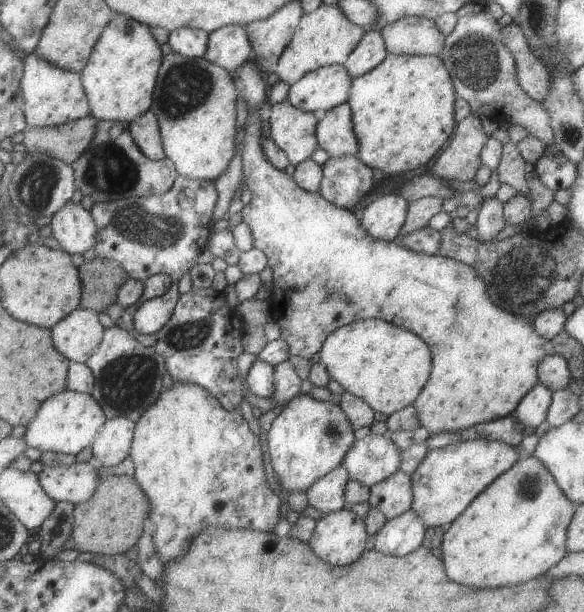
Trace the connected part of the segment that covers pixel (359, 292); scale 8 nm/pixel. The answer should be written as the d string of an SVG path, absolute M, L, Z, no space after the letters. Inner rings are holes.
M252 60L236 69L235 74L237 75L237 84L239 84L239 97L246 100L249 117L251 118L251 124L247 126L249 129L245 130L242 155L244 158L244 182L247 184L249 190L251 190L252 198L250 203L245 205L241 212L243 222L251 227L255 247L263 250L263 252L267 254L267 258L269 258L268 266L273 269L275 284L273 298L275 298L275 302L277 302L277 304L273 306L273 310L275 310L275 314L277 314L277 316L275 316L275 318L277 318L277 324L279 324L282 330L281 338L290 344L290 353L311 360L313 354L323 348L325 337L331 334L335 329L339 329L343 325L348 325L350 322L359 319L381 319L395 326L410 330L413 334L421 338L430 348L432 369L427 382L422 386L421 392L419 392L412 404L416 410L420 426L426 428L431 434L437 434L443 431L455 432L466 429L471 425L511 415L521 398L529 392L532 386L538 383L538 364L546 354L550 353L550 349L548 348L549 341L535 332L530 320L527 320L517 313L510 313L508 310L503 310L499 308L499 306L494 305L493 302L490 301L489 293L486 291L485 281L482 280L481 276L479 276L476 269L472 266L463 265L459 261L439 256L437 253L434 255L414 253L412 250L406 249L397 242L397 240L387 242L373 238L372 235L361 226L360 221L350 209L336 207L333 203L325 200L318 192L310 193L303 190L303 188L297 184L294 175L289 176L287 172L273 166L273 163L268 159L263 148L263 128L261 128L261 118L257 116L257 110L263 107L266 108L266 105L268 105L267 96L269 86L266 81L267 76L260 66Z

